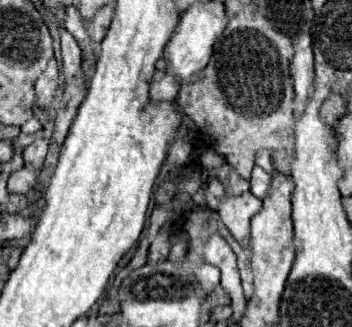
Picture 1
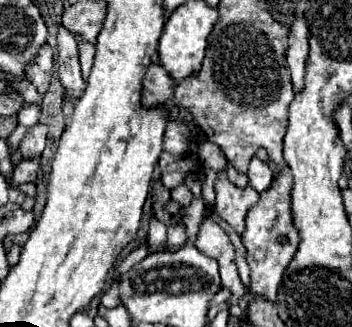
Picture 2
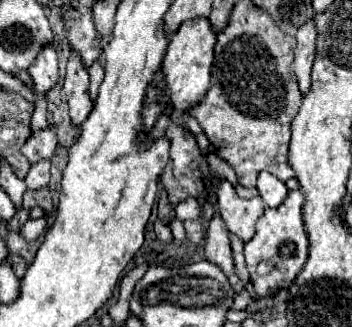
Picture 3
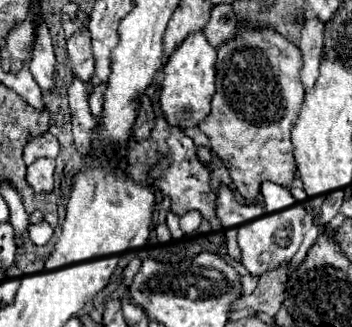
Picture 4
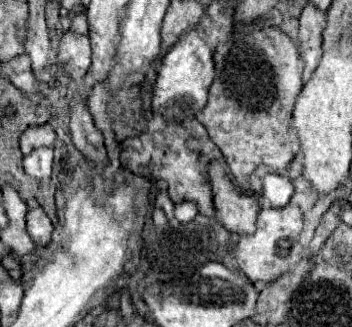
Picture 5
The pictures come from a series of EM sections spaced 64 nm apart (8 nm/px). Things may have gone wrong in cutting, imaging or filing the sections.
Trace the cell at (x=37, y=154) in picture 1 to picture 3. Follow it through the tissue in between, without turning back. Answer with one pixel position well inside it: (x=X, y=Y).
(x=40, y=147)

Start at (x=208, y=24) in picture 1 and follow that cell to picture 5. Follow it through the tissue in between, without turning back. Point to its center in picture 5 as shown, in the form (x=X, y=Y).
(x=187, y=73)

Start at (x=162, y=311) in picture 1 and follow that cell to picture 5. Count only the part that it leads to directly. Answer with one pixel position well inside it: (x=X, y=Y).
(x=204, y=306)

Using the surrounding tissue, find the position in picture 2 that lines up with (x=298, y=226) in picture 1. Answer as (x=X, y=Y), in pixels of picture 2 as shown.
(x=297, y=217)

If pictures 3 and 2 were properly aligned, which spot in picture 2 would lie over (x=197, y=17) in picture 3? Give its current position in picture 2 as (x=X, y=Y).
(x=189, y=5)

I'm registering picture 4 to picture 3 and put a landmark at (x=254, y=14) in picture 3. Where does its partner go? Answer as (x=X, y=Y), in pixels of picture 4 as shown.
(x=256, y=21)

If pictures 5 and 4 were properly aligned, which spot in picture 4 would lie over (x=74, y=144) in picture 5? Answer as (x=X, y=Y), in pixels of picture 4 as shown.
(x=76, y=151)

